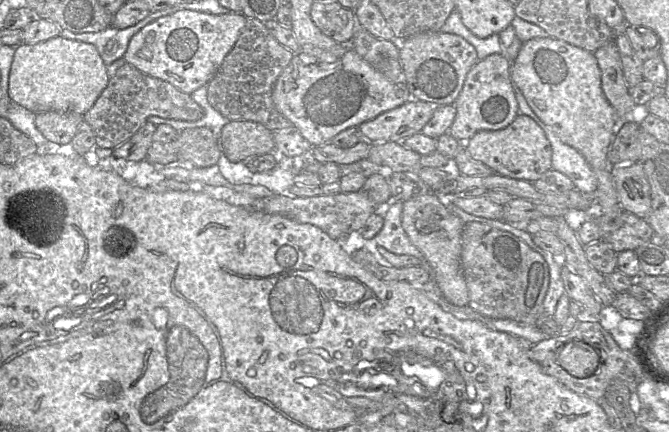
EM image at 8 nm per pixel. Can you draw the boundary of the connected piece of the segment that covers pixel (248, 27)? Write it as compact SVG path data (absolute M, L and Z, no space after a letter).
M246 18L237 41L206 85L208 102L230 121L258 122L272 132L293 127L277 110L272 98L274 84L293 54L274 38L263 22Z

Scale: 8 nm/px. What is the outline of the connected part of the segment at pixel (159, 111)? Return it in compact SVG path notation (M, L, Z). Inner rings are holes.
M125 63L109 78L106 88L83 117L94 131L96 146L115 149L136 133L150 116L197 121L203 117L203 109L193 101L190 94Z

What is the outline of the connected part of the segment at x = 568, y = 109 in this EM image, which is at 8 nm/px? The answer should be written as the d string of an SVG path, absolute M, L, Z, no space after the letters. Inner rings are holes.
M552 37L524 42L511 63L510 77L535 115L565 144L580 152L597 179L594 192L601 213L621 210L607 158L617 132L618 117L601 87L601 71L594 53Z

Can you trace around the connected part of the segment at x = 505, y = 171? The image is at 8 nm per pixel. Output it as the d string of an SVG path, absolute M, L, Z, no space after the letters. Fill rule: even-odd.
M517 115L503 129L478 131L461 146L471 159L485 164L498 175L512 179L533 183L551 169L551 145L544 131L526 115Z

